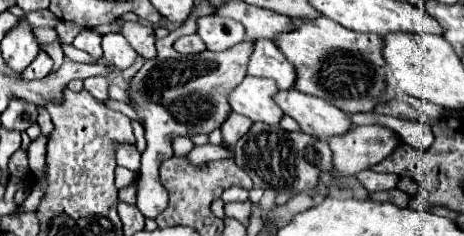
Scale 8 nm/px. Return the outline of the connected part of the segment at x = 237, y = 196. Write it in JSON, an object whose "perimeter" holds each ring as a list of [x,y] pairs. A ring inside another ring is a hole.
{"perimeter":[[[230,187],[222,193],[221,199],[224,203],[229,202],[244,202],[249,199],[249,192],[242,187]]]}

